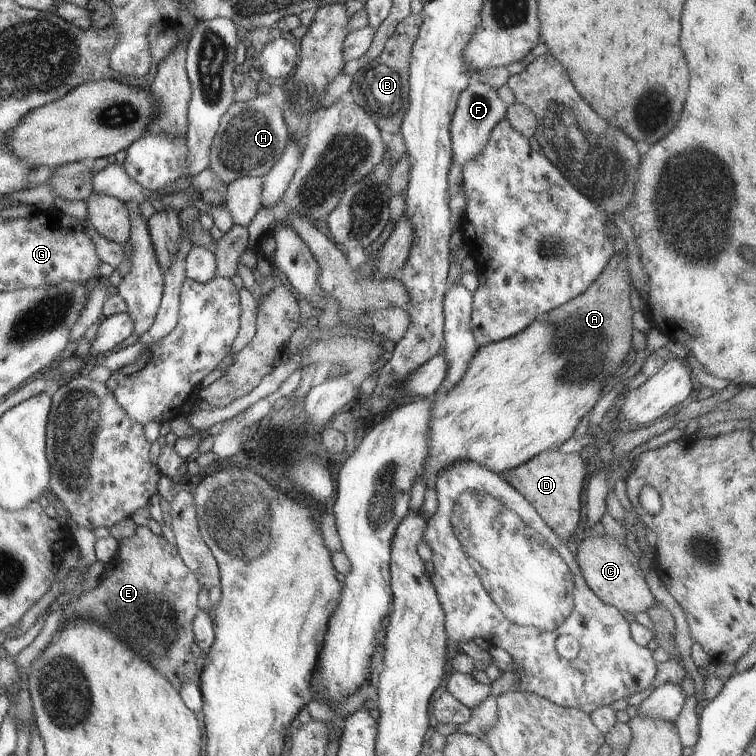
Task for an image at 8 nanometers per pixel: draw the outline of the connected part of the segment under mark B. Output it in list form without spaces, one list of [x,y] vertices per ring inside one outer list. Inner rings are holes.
[[[410,13],[396,24],[394,34],[386,40],[384,48],[372,62],[365,64],[353,74],[350,92],[354,103],[368,112],[385,137],[401,132],[402,122],[410,100],[409,96],[409,66],[412,46],[419,34],[422,17]]]

